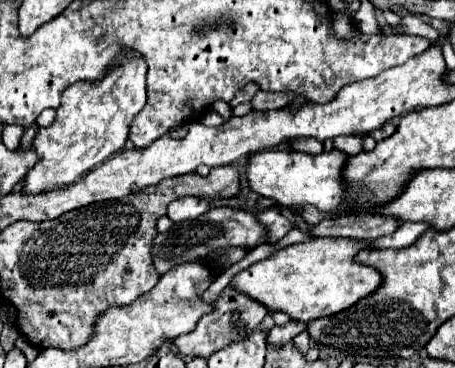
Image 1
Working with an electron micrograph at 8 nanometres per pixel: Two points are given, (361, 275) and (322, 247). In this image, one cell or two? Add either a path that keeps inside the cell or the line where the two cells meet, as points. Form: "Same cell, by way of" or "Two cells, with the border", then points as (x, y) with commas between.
Same cell, by way of (354, 278)

